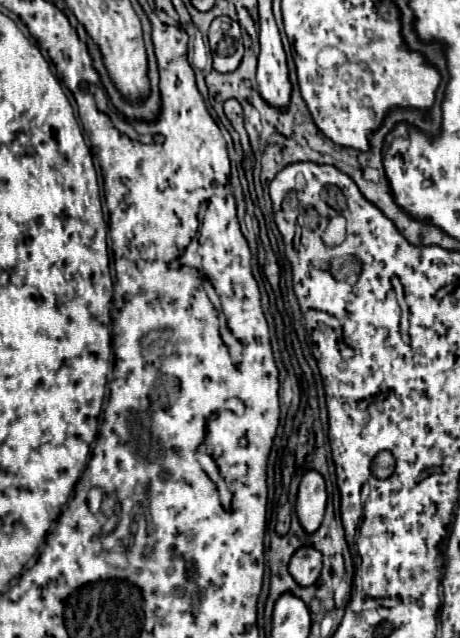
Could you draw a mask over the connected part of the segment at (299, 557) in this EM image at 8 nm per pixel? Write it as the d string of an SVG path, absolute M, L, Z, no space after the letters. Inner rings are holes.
M301 546L289 562L289 572L301 586L315 584L321 572L321 552L313 546Z

